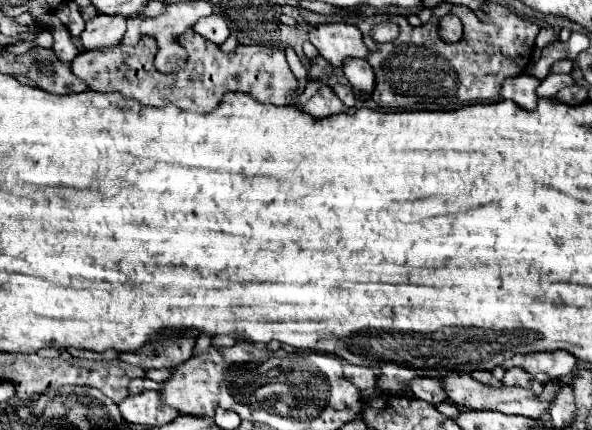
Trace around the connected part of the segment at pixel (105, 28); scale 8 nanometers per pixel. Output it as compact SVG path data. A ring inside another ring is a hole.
M95 16L85 24L79 40L85 50L99 50L105 46L121 44L125 34L125 18L123 16Z

